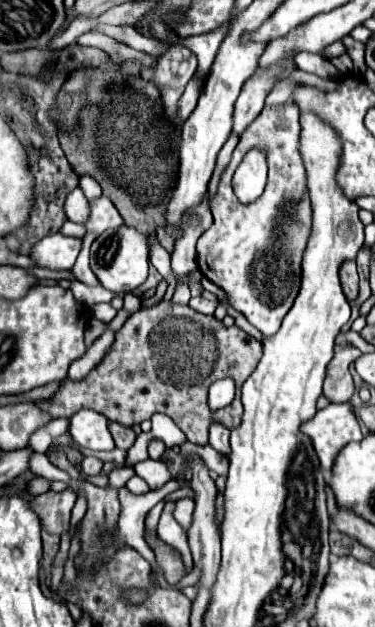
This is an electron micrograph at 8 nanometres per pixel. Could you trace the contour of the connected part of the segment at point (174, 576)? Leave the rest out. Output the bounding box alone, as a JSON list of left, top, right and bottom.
[145,530,187,586]

